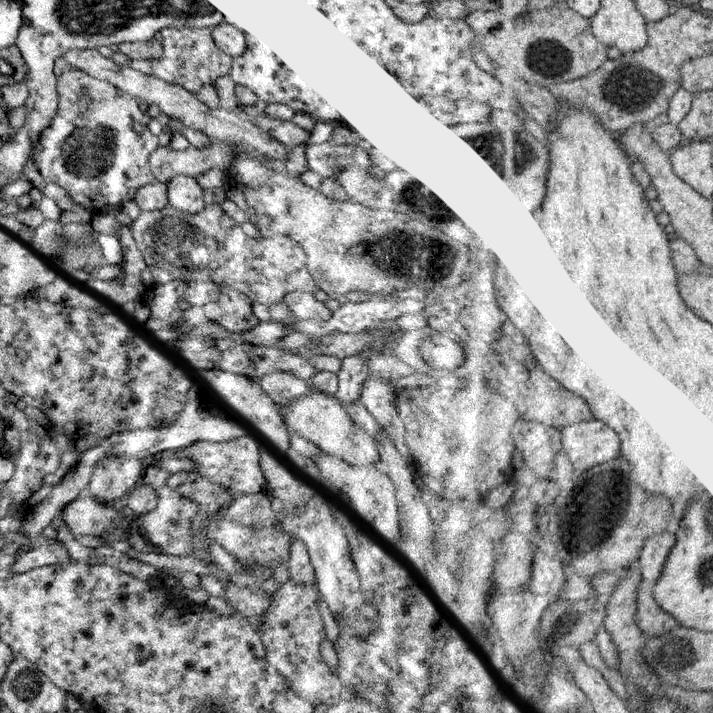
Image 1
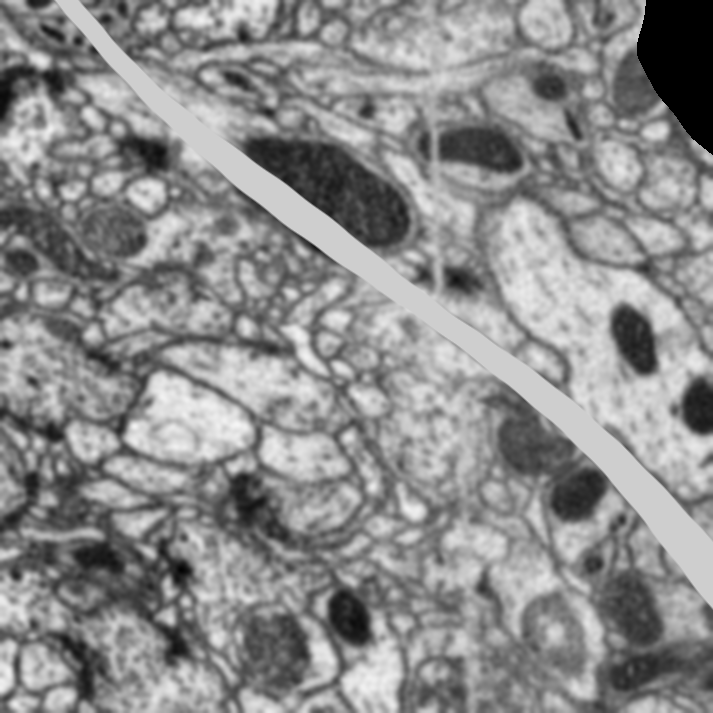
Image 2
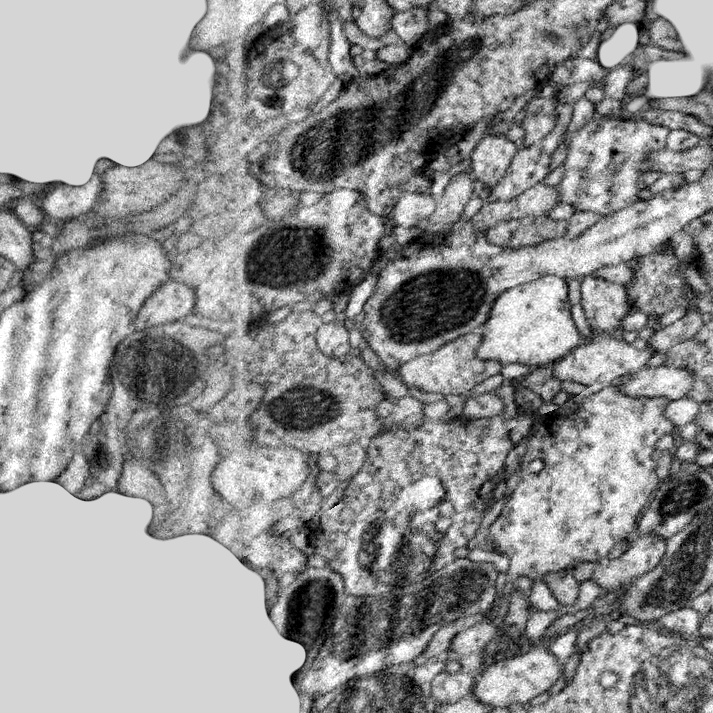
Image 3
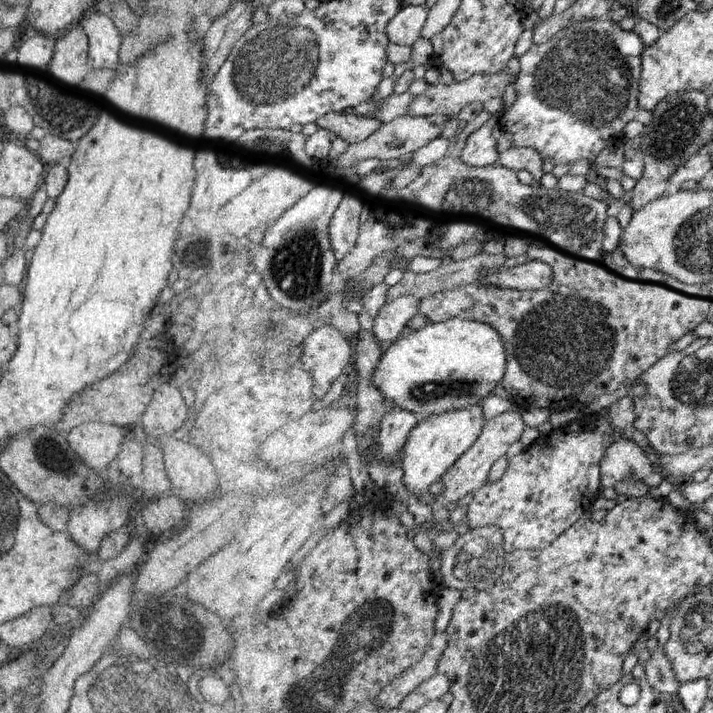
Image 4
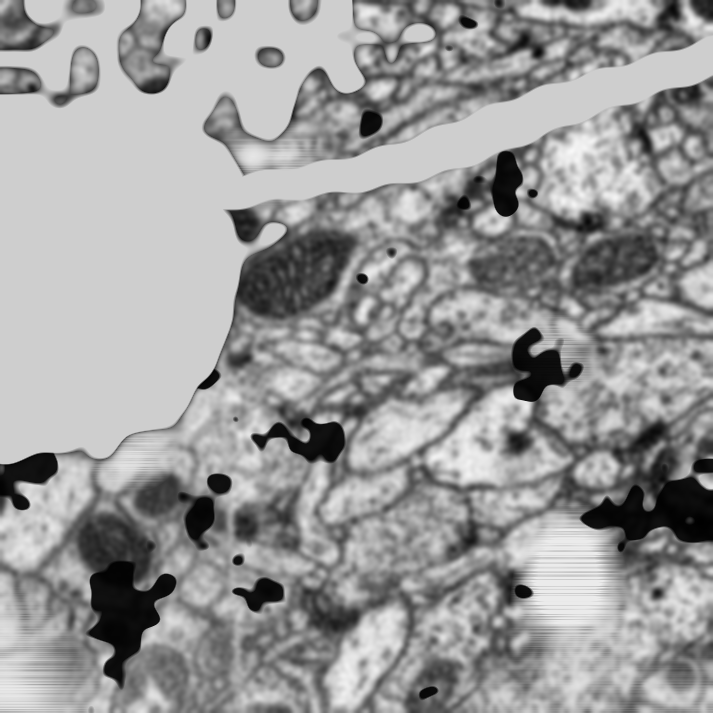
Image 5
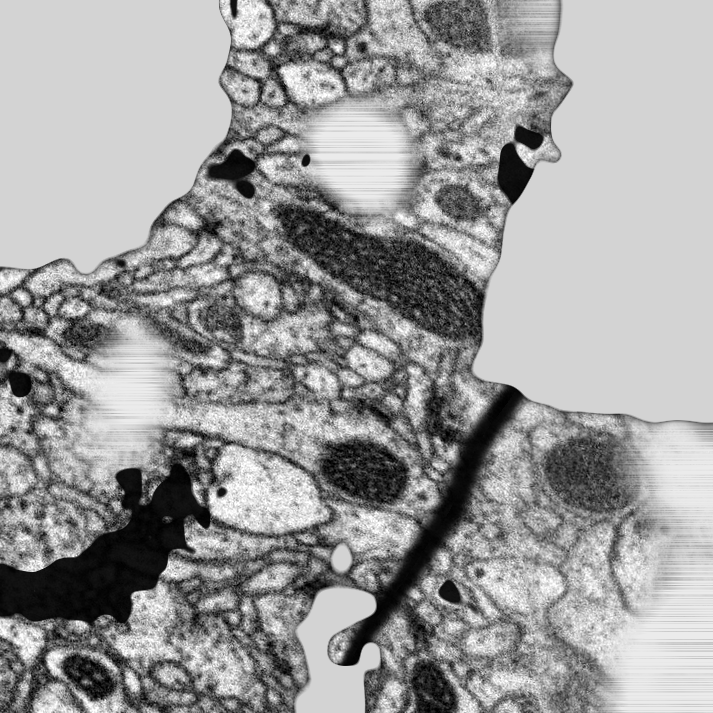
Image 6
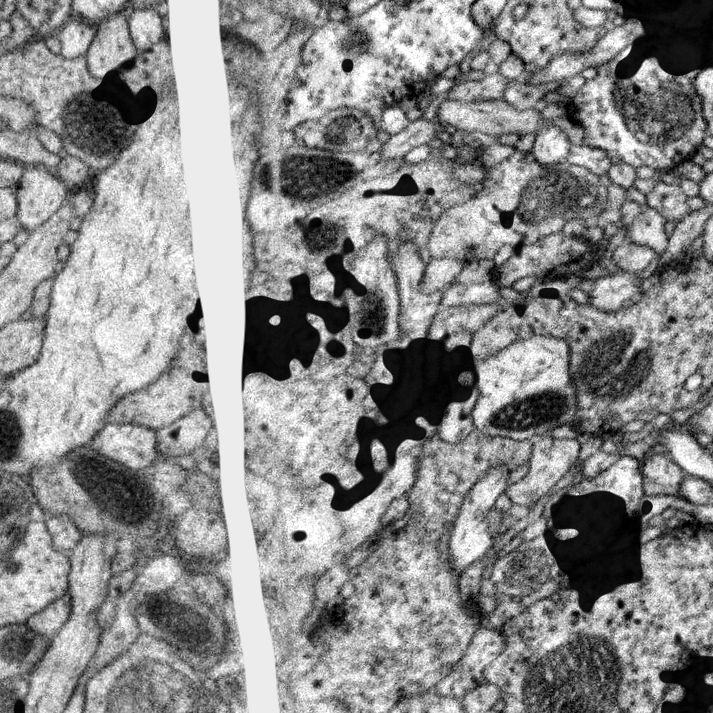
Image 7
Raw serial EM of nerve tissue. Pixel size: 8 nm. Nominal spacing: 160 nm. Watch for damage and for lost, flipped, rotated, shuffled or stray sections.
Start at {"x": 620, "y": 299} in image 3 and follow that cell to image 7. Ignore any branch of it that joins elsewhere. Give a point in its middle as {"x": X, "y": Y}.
{"x": 661, "y": 477}

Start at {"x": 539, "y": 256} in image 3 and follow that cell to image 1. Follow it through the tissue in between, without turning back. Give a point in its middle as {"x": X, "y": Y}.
{"x": 319, "y": 417}

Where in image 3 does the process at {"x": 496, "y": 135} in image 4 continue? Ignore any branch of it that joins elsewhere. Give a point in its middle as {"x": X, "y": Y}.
{"x": 491, "y": 158}

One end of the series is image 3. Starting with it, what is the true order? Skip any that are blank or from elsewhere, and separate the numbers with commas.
3, 6, 2, 5, 1, 7, 4

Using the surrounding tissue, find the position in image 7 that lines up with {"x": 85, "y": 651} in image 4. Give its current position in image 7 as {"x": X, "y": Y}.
{"x": 97, "y": 655}

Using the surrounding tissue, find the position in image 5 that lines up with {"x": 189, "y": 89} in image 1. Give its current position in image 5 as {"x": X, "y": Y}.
{"x": 480, "y": 64}

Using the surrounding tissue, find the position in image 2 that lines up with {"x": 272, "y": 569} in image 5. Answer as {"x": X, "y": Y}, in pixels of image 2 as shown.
{"x": 425, "y": 526}

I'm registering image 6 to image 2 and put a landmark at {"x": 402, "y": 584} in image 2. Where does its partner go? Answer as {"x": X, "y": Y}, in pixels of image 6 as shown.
{"x": 462, "y": 621}

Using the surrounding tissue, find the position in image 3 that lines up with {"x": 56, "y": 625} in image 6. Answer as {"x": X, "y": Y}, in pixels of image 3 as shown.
{"x": 708, "y": 455}

